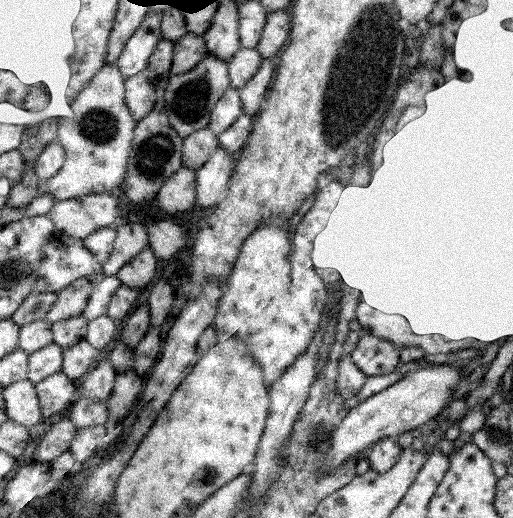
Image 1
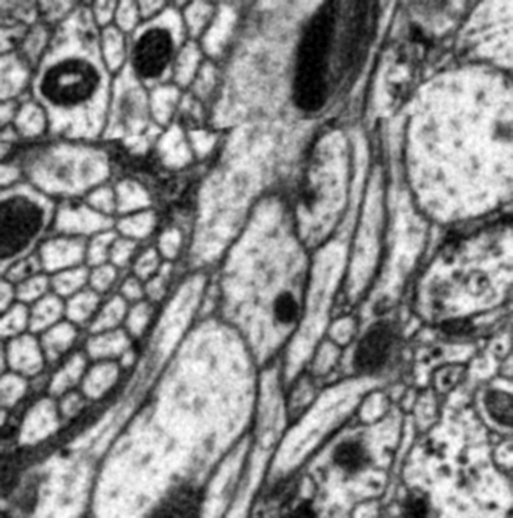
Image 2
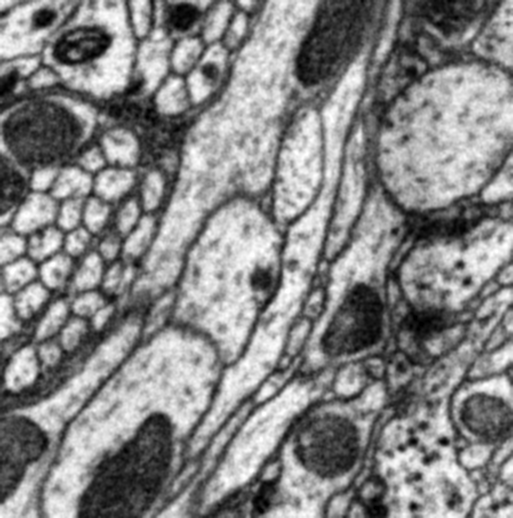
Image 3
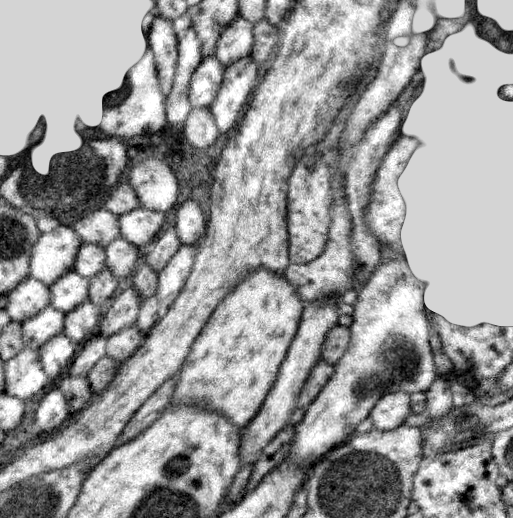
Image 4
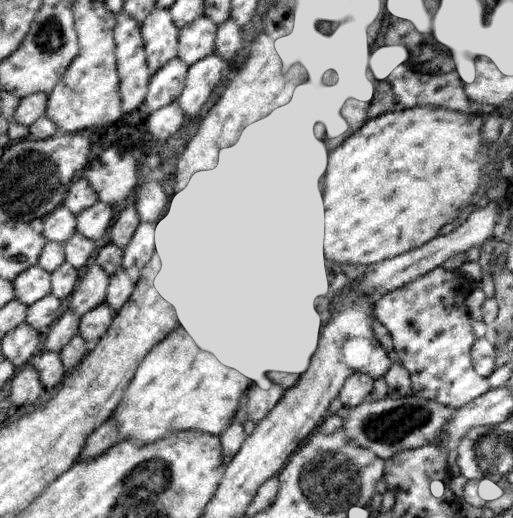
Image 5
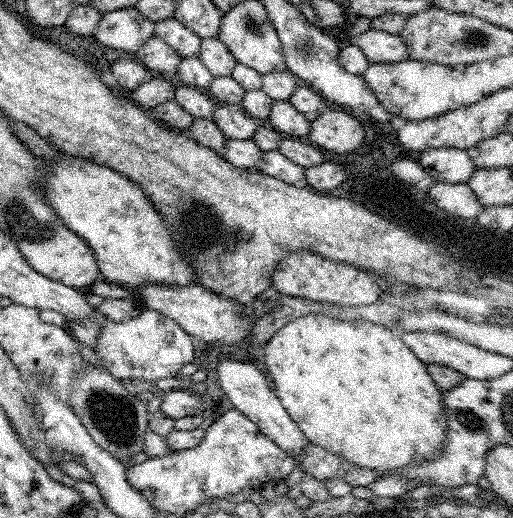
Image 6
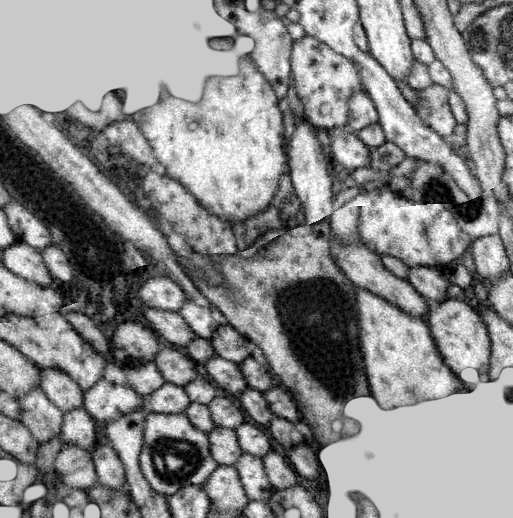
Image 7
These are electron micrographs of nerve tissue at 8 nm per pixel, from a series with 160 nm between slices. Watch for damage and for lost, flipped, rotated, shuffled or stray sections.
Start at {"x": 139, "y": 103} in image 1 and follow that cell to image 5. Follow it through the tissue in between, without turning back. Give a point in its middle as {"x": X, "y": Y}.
{"x": 134, "y": 70}

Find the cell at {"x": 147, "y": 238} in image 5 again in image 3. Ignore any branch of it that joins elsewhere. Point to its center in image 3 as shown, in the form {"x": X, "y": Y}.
{"x": 135, "y": 245}

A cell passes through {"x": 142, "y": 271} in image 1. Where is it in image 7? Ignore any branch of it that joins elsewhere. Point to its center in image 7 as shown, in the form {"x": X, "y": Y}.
{"x": 177, "y": 364}

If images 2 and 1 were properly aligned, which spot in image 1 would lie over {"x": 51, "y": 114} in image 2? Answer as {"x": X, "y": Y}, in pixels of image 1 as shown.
{"x": 74, "y": 156}

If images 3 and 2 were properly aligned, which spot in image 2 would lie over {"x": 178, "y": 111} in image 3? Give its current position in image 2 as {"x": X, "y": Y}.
{"x": 185, "y": 152}

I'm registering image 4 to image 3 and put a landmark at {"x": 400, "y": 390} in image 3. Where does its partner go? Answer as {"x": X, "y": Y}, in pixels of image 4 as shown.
{"x": 438, "y": 430}

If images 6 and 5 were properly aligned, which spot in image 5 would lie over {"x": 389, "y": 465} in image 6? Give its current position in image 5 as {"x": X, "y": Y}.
{"x": 457, "y": 181}

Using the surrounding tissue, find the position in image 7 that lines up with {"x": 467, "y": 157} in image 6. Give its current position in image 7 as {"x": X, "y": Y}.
{"x": 14, "y": 268}

